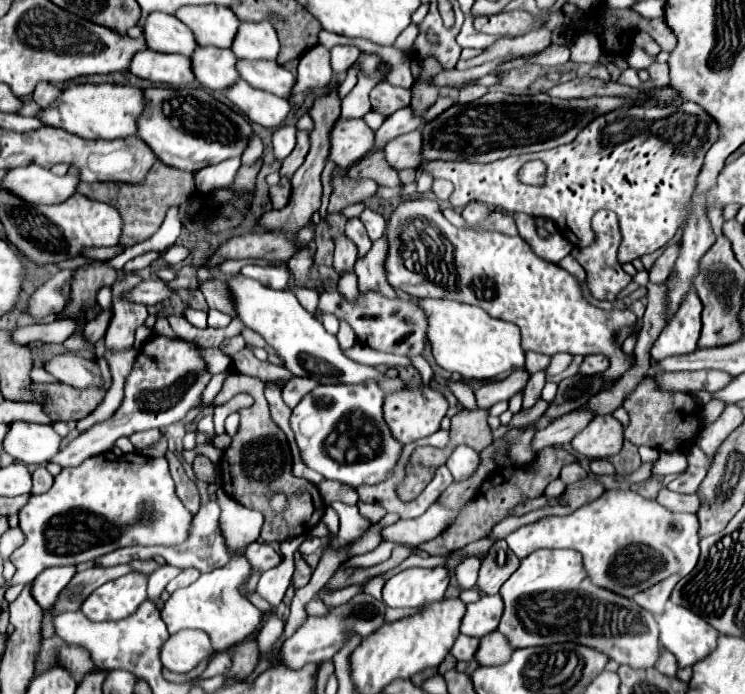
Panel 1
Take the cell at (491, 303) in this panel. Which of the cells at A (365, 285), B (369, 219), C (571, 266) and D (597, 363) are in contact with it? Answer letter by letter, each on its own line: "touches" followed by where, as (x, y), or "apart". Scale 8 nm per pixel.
A: touches (384, 265)
B: touches (384, 228)
C: touches (569, 273)
D: touches (605, 356)

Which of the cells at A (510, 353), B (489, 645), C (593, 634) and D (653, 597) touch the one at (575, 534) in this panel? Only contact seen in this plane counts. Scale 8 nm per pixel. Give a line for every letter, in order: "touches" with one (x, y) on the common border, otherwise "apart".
A: apart
B: apart
C: touches (584, 569)
D: touches (657, 583)

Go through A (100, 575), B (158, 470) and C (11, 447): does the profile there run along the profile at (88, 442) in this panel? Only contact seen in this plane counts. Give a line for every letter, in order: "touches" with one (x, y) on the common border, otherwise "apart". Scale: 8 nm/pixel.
A: apart
B: touches (88, 457)
C: touches (53, 455)

